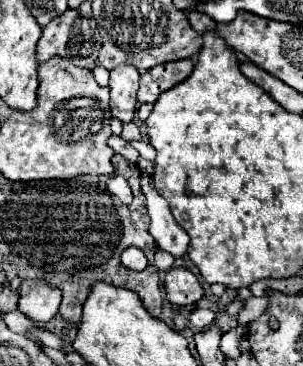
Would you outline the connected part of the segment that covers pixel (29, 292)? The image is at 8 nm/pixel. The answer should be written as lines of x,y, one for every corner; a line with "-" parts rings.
23,281
19,287
19,311
35,323
47,323
57,315
61,291
43,281

